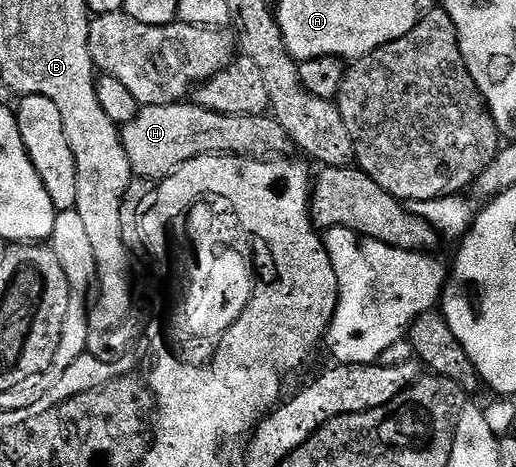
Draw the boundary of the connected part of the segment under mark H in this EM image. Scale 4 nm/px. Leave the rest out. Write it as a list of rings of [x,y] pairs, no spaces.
[[[194,102],[140,107],[137,118],[133,118],[133,122],[122,125],[121,135],[132,173],[144,180],[156,182],[165,179],[166,176],[172,176],[181,165],[198,156],[250,156],[252,160],[266,160],[282,157],[286,153],[283,151],[292,147],[287,132],[270,114],[262,116],[217,114],[213,110],[205,110]]]

